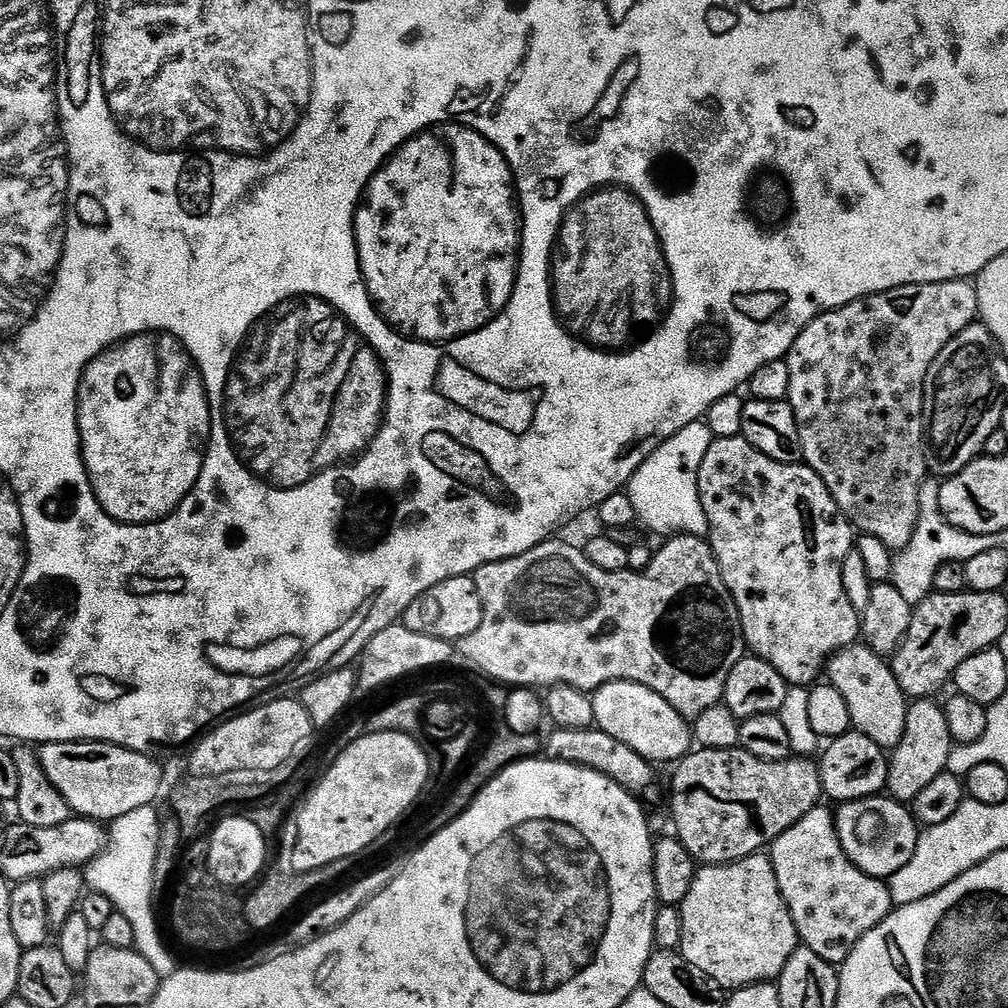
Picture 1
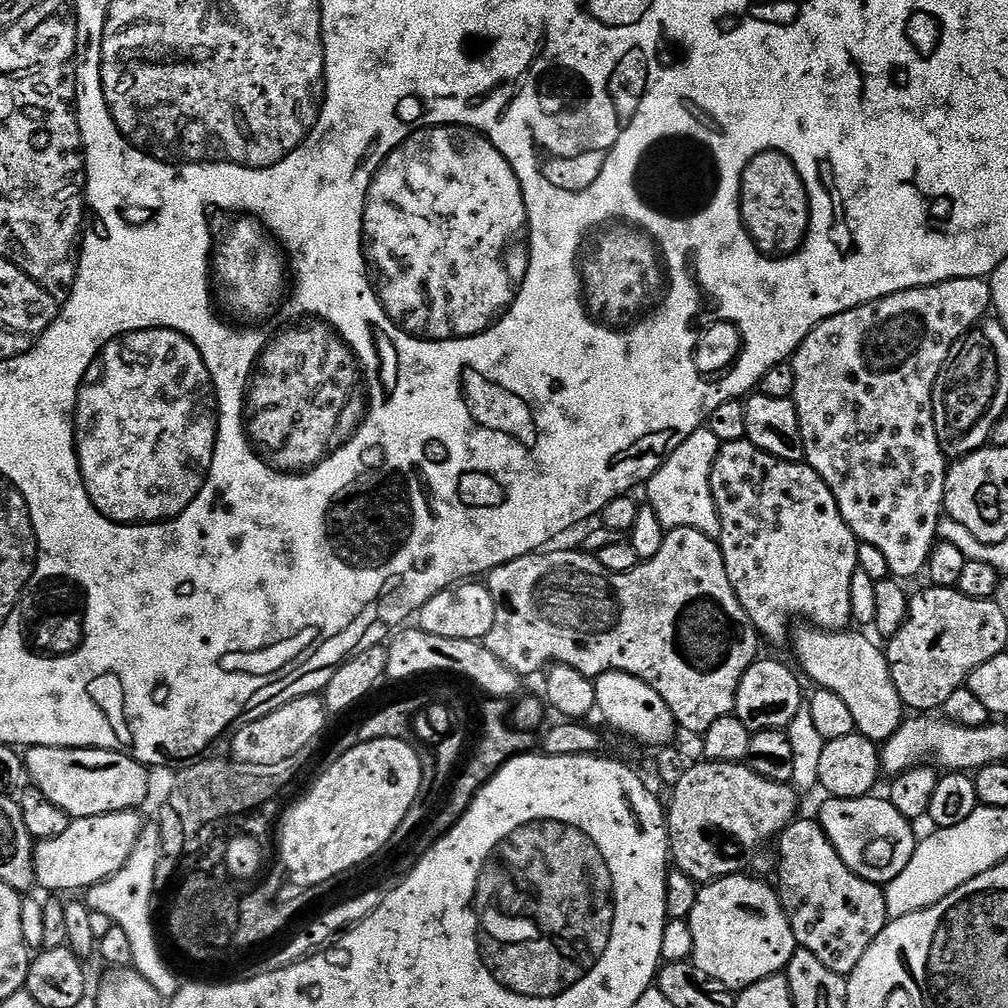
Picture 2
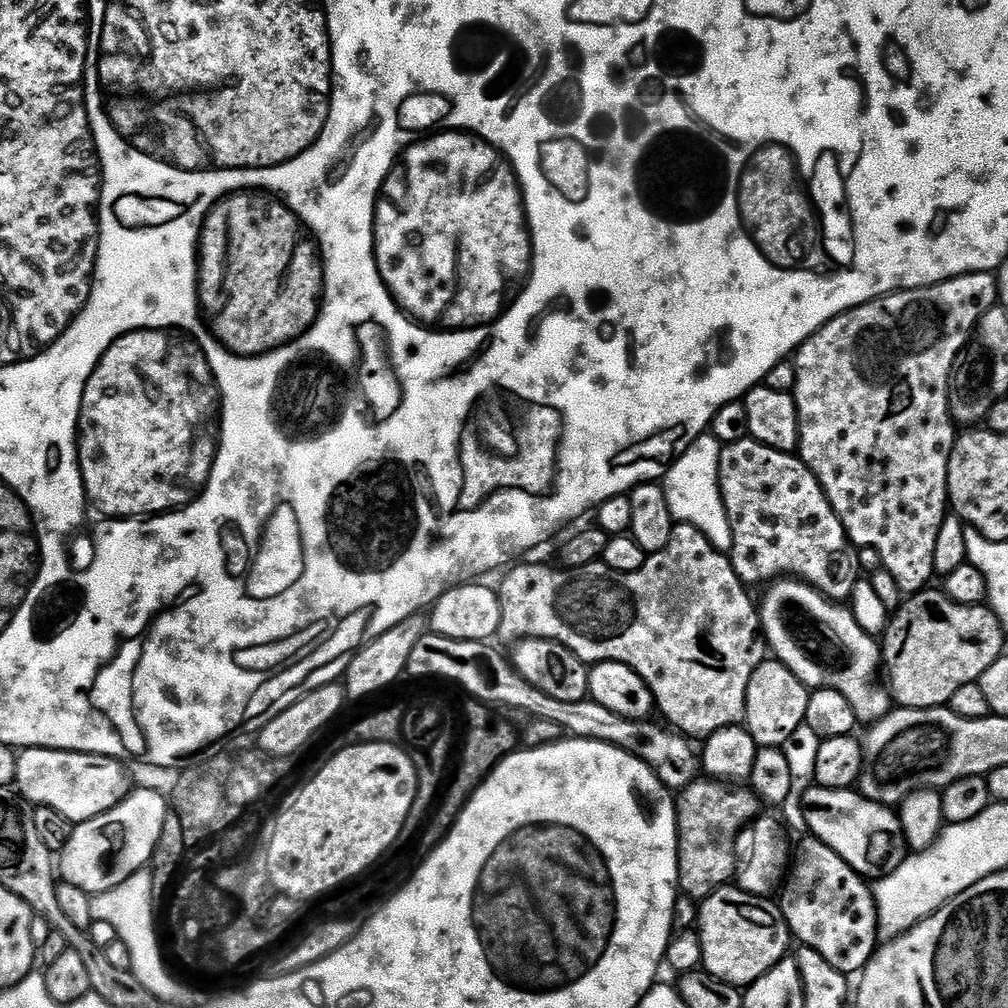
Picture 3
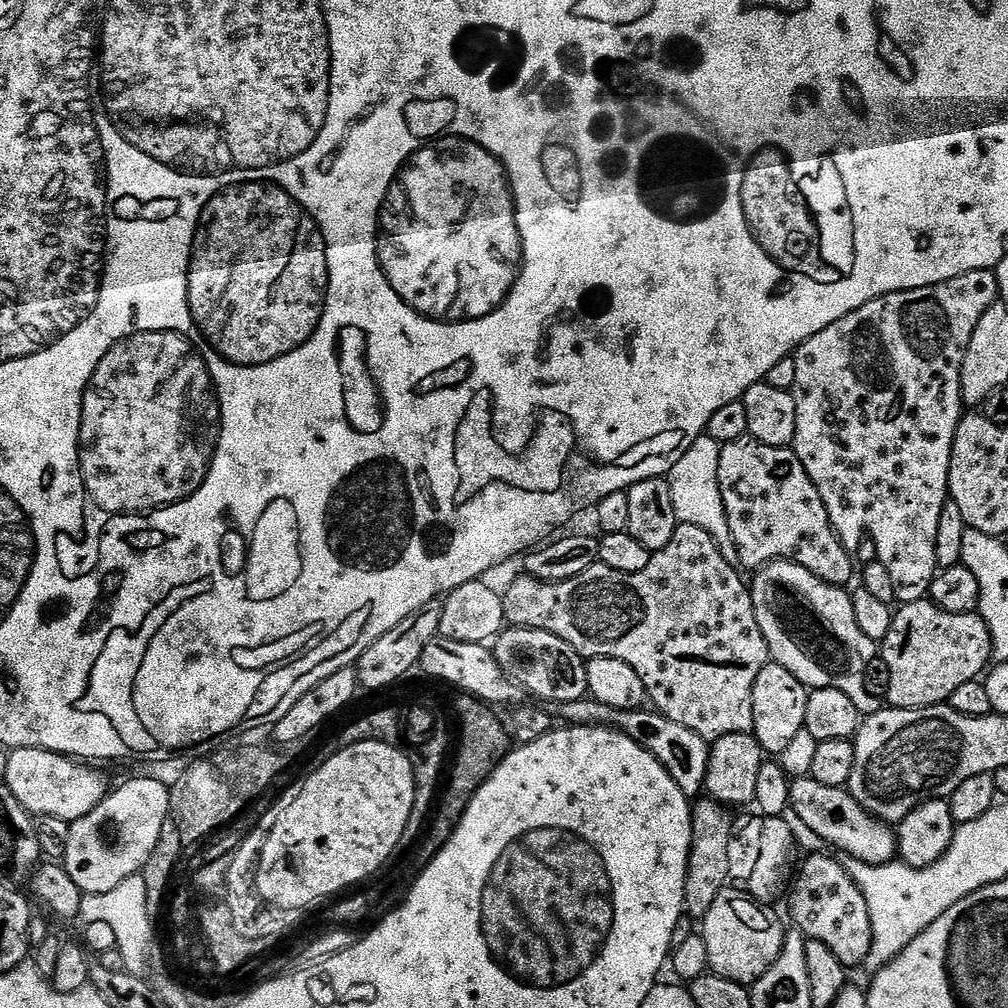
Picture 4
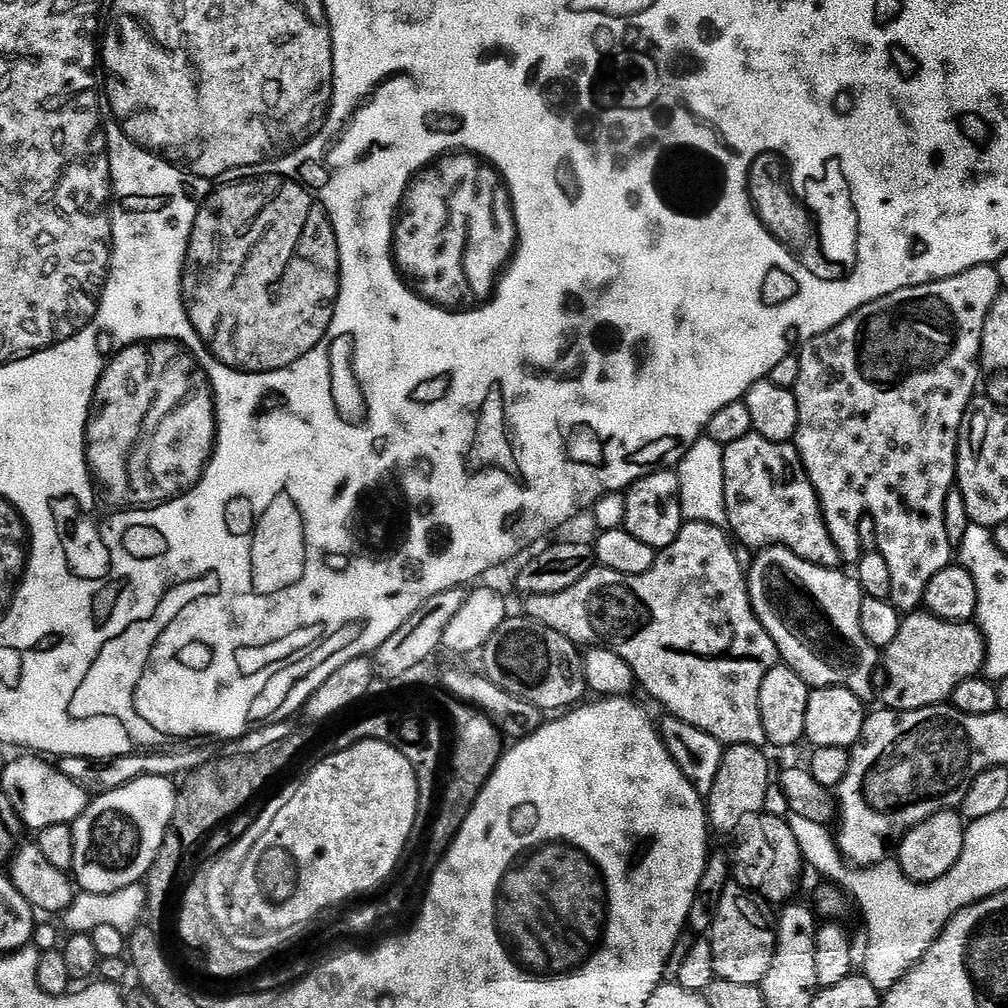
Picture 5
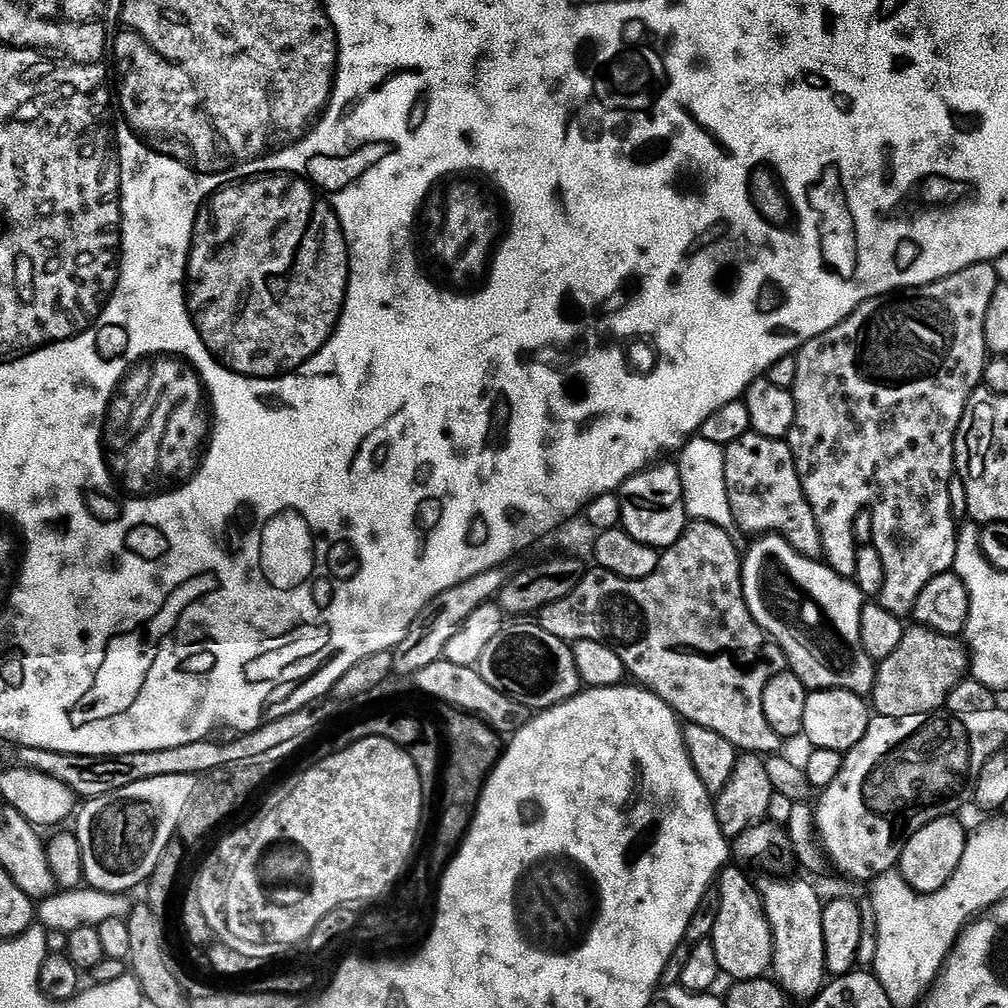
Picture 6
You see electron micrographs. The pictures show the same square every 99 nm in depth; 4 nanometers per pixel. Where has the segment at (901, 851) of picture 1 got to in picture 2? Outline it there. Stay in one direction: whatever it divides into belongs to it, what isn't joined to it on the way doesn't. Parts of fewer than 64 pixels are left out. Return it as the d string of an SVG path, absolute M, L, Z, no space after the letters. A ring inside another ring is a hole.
M876 794L859 796L858 798L825 799L820 808L818 823L830 838L834 850L864 880L871 884L887 886L891 880L898 878L902 870L906 870L906 862L914 854L918 843L918 835L913 821L904 817L887 798L879 800Z

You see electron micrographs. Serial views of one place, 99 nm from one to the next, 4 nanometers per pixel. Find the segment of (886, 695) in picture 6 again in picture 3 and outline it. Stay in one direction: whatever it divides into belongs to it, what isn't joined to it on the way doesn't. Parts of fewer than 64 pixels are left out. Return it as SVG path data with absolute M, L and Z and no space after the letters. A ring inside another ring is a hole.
M936 586L909 595L907 599L901 603L900 607L896 609L891 619L889 619L888 628L885 630L882 637L882 664L886 669L886 672L888 668L889 681L887 680L887 683L890 685L891 699L901 708L943 708L951 705L954 693L959 690L961 686L977 683L980 676L986 674L986 670L990 670L990 666L994 666L994 662L997 658L1005 655L1006 648L1004 648L1004 636L1006 636L1006 629L1000 625L1000 619L992 613L991 608L984 604L959 604L958 602L951 600L944 591Z

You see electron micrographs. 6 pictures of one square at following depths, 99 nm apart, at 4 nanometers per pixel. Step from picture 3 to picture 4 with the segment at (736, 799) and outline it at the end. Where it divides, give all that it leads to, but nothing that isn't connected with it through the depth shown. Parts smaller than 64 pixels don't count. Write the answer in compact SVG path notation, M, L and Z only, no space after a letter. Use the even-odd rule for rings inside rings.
M700 798L695 801L690 812L690 831L692 846L688 852L688 880L683 881L684 902L686 912L693 921L703 921L704 915L714 906L714 898L729 883L728 843L734 833L734 824L728 817L729 809L723 804L717 804L711 798Z

